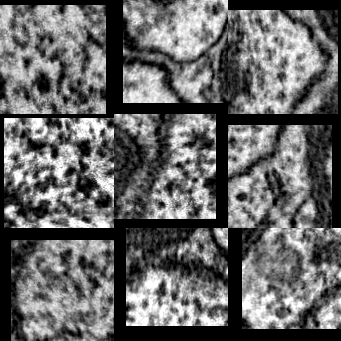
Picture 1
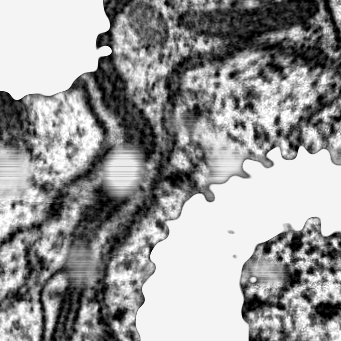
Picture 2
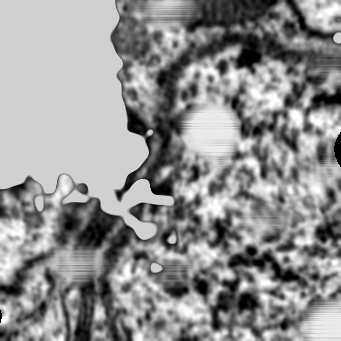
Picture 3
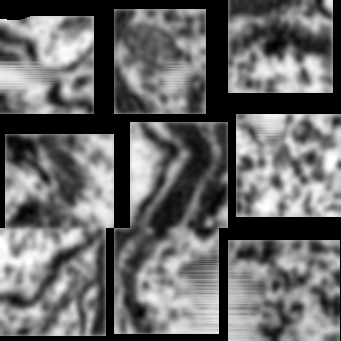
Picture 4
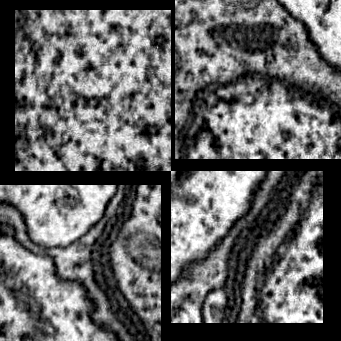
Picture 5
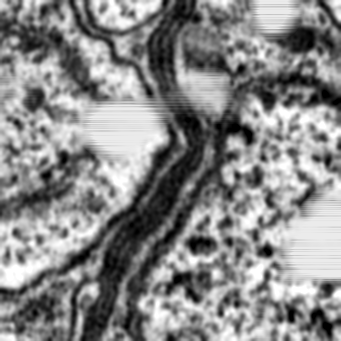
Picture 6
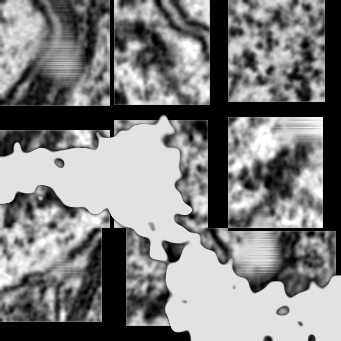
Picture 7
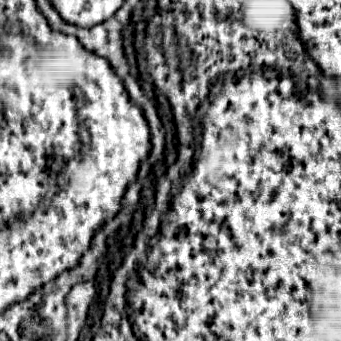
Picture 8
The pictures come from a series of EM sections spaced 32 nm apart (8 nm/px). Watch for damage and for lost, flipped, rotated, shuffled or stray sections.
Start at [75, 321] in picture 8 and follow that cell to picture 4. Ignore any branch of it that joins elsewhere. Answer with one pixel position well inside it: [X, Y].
[91, 301]

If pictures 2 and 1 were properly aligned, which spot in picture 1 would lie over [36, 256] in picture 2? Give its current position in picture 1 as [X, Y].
[285, 187]

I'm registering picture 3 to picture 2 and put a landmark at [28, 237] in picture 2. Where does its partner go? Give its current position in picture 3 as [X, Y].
[36, 262]

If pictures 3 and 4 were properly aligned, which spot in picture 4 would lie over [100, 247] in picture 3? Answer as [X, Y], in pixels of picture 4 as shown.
[120, 244]

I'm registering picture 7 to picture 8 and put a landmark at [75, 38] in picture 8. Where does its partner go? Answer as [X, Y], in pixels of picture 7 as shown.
[203, 37]

